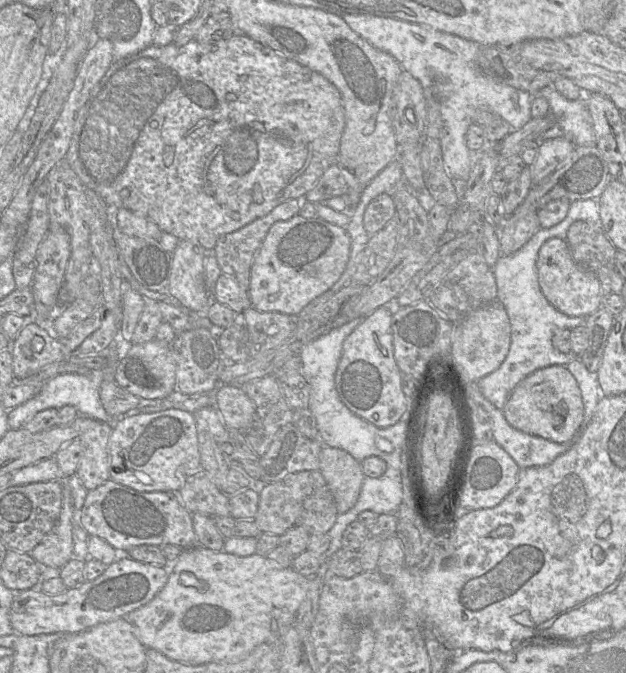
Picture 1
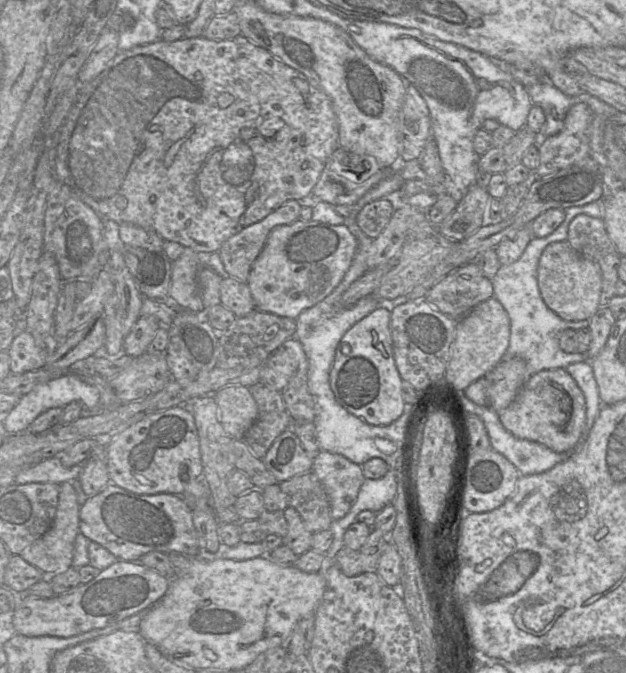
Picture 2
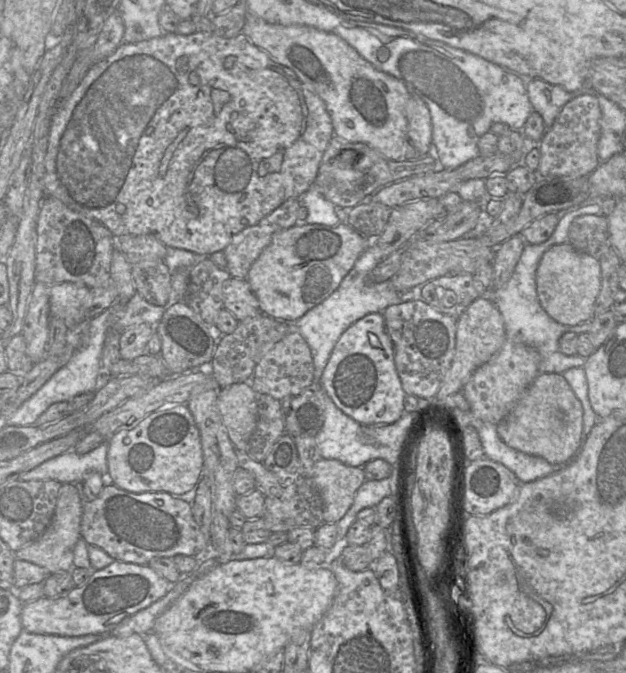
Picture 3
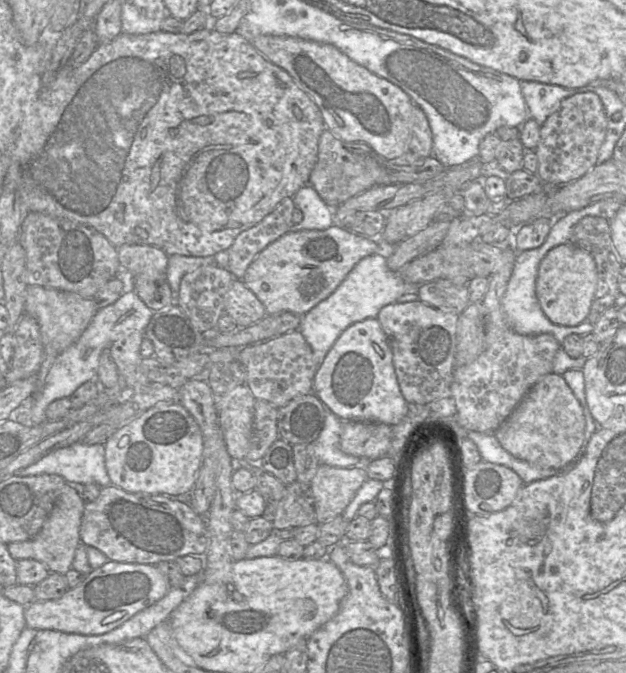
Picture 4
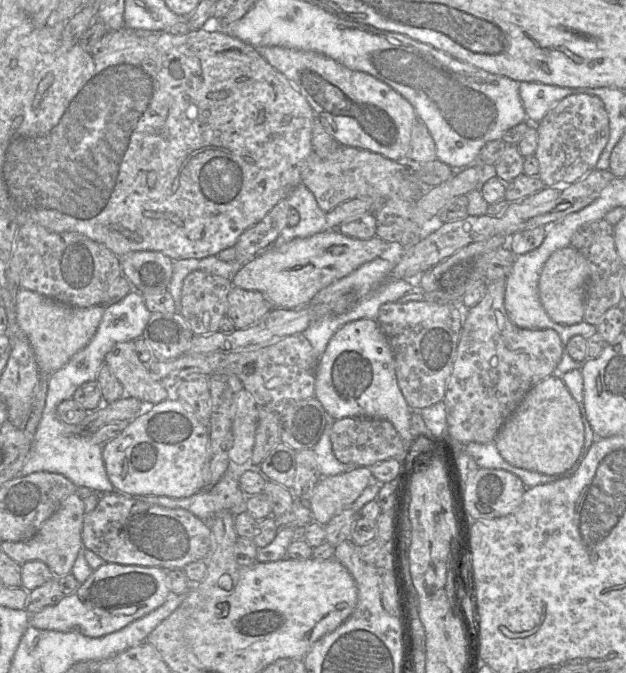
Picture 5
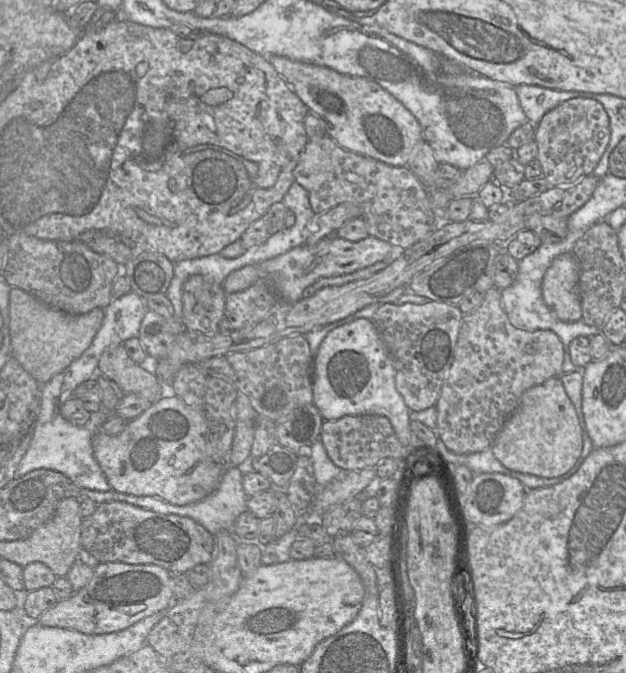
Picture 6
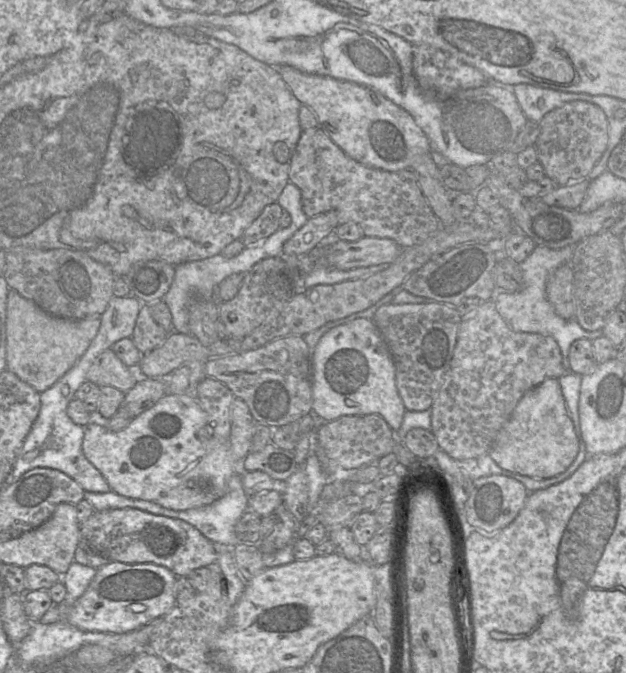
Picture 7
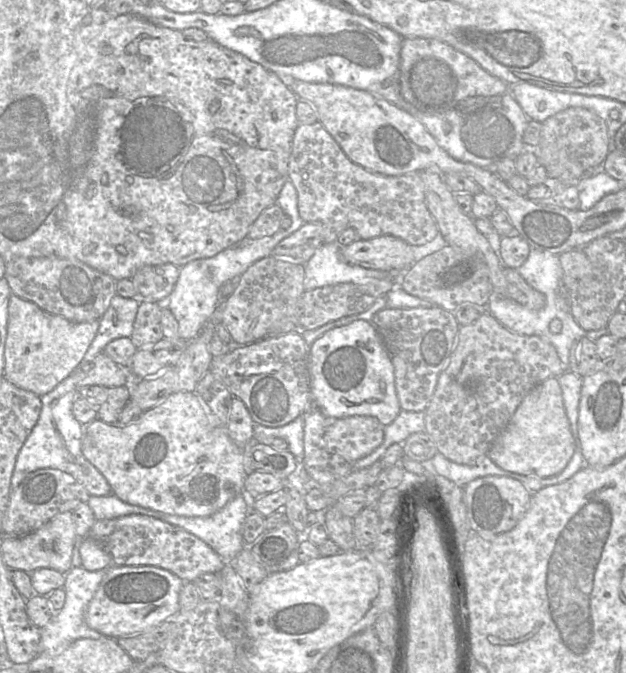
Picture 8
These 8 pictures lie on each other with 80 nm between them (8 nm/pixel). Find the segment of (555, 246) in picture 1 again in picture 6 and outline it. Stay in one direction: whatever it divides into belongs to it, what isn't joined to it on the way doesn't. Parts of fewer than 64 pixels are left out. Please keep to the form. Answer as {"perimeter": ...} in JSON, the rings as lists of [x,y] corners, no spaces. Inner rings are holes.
{"perimeter":[[[572,252],[561,254],[552,261],[543,278],[542,296],[545,304],[559,320],[582,320],[579,263]]]}

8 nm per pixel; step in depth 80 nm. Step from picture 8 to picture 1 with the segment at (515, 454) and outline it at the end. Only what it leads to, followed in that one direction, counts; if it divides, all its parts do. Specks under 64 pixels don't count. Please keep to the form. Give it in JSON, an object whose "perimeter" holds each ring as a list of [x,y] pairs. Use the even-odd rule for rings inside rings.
{"perimeter":[[[565,365],[537,369],[522,379],[510,393],[502,412],[515,429],[556,443],[570,440],[584,417],[578,383]]]}

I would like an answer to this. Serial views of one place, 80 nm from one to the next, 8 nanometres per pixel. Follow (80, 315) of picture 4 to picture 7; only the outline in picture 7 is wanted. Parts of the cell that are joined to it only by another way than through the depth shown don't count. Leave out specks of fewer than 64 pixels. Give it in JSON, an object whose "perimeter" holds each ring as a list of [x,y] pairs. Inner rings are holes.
{"perimeter":[[[10,289],[6,316],[6,369],[42,393],[75,366],[96,337],[100,325],[101,316],[82,320],[52,316]]]}

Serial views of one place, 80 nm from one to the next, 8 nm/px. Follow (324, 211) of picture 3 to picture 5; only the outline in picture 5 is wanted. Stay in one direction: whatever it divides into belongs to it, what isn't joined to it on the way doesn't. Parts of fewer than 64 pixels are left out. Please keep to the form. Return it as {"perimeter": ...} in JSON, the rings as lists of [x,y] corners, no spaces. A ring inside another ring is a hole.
{"perimeter":[[[298,184],[287,197],[291,208],[297,210],[300,215],[296,226],[285,227],[273,246],[282,246],[297,238],[306,238],[326,229],[326,213],[322,211],[313,193],[303,184]]]}

